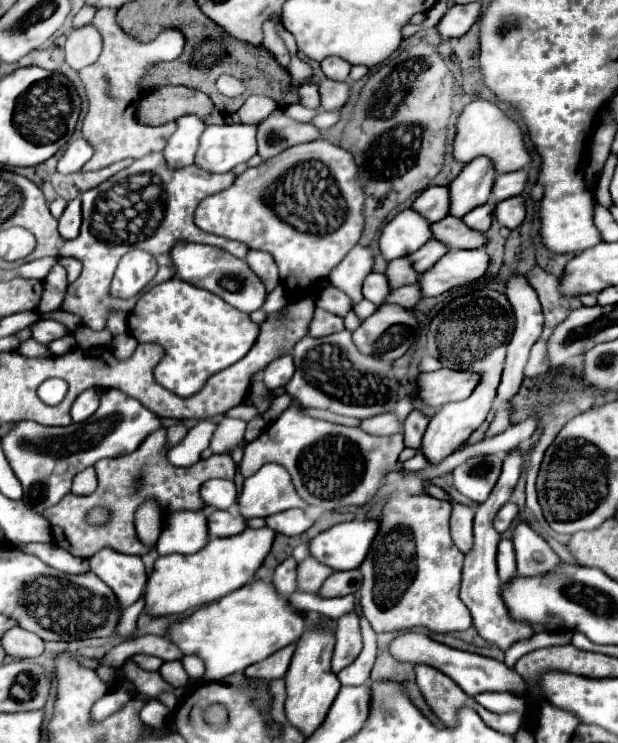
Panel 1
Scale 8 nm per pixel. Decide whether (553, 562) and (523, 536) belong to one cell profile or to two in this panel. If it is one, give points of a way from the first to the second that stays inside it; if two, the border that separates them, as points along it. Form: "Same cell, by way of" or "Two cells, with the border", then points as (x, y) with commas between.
Same cell, by way of (550, 558)

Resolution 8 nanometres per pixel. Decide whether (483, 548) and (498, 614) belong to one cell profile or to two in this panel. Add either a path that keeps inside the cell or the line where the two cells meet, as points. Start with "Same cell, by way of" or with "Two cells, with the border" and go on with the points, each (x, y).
Same cell, by way of (487, 580)

